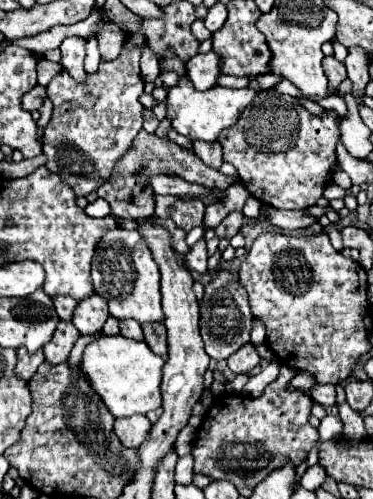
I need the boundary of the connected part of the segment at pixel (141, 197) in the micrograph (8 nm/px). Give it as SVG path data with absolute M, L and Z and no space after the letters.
M141 130L131 148L127 150L127 154L123 158L119 158L119 162L113 168L111 178L97 190L99 198L107 198L107 202L111 204L111 214L119 216L119 218L145 218L145 216L153 216L155 212L155 194L153 194L153 186L149 186L149 178L153 174L169 174L169 176L179 176L187 182L197 182L209 188L229 188L233 184L233 180L237 176L223 176L219 170L213 170L209 166L205 166L193 152L177 146L171 140L163 140L155 134L149 134L145 130Z

